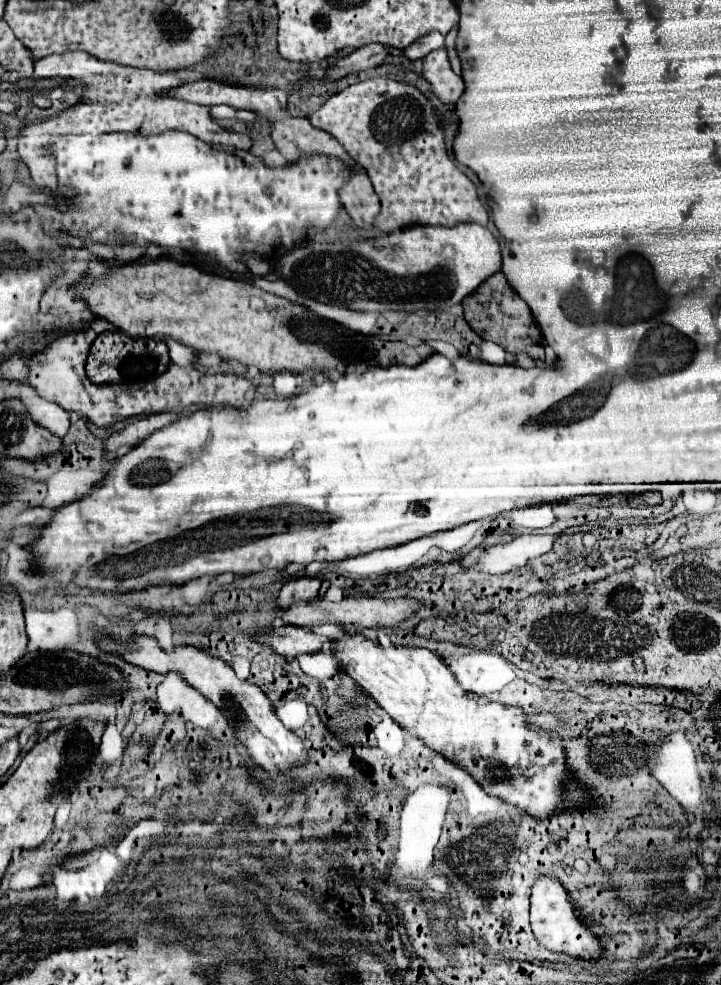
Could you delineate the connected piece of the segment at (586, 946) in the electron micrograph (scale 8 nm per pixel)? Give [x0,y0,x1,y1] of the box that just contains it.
[531,876,605,960]

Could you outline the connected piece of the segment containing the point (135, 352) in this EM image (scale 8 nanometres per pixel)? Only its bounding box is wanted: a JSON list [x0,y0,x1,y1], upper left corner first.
[85,332,159,384]

